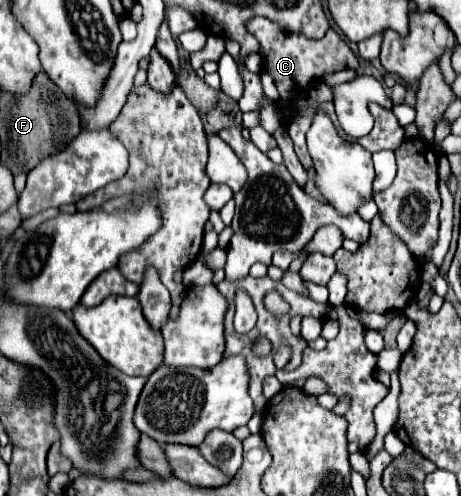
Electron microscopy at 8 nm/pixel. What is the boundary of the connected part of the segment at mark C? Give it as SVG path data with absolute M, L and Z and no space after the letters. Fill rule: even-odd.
M253 17L247 23L249 31L259 39L261 43L261 59L263 59L263 71L261 71L261 81L265 95L279 103L279 107L287 107L293 103L291 91L301 91L307 87L307 82L313 82L314 75L323 75L331 71L341 71L349 67L357 67L359 61L353 55L353 51L347 47L347 43L333 31L329 29L325 37L321 39L307 39L303 33L285 33L277 27L277 23L265 19L265 17Z

